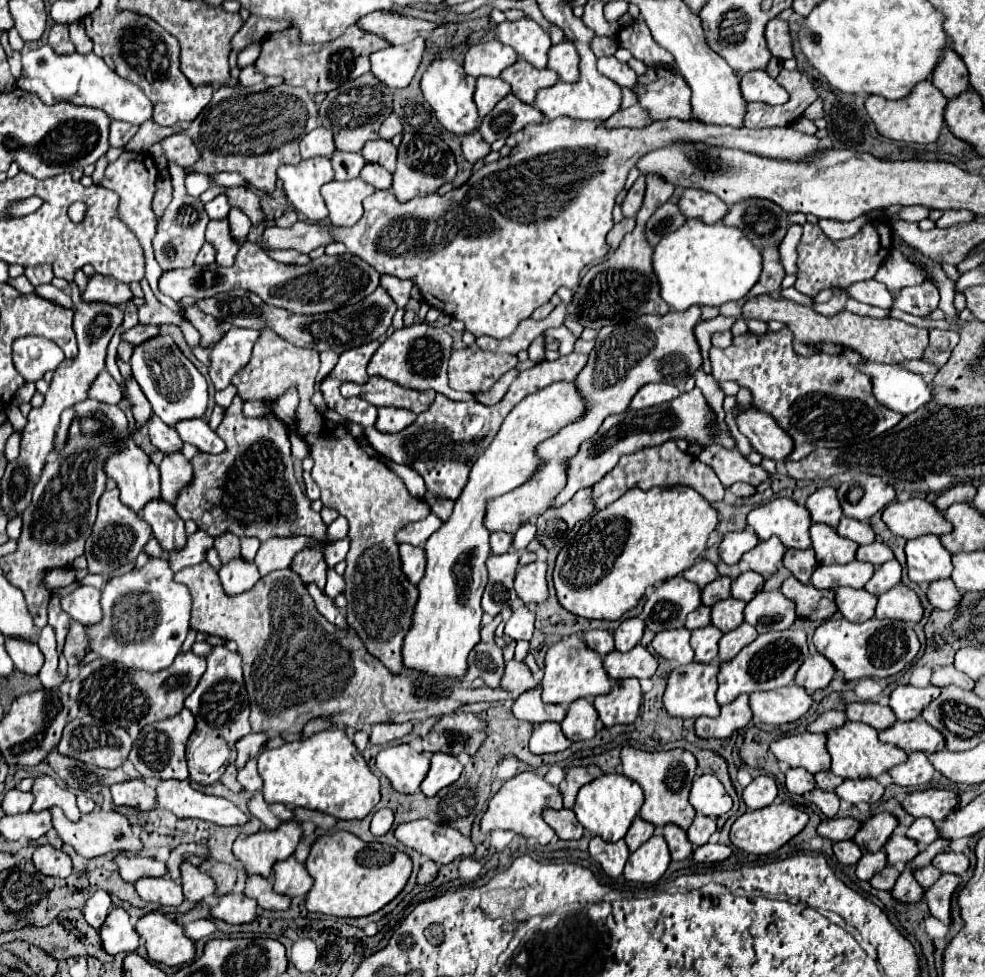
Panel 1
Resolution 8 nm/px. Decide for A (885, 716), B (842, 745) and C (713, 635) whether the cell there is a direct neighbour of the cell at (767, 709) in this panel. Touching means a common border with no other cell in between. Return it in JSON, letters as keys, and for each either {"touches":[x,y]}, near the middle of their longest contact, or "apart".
{"A":"apart","B":"apart","C":"apart"}

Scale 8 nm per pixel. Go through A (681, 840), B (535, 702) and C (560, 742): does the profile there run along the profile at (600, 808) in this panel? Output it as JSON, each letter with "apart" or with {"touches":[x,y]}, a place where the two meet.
{"A":"apart","B":"apart","C":"apart"}

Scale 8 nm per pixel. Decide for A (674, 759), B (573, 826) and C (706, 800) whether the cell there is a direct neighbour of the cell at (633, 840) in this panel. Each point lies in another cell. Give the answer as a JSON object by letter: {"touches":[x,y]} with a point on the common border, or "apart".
{"A":{"touches":[647,821]},"B":"apart","C":"apart"}

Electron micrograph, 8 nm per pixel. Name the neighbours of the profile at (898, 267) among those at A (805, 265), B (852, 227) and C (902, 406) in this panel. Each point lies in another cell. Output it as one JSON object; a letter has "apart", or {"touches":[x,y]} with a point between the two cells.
{"A":{"touches":[882,262]},"B":"apart","C":"apart"}

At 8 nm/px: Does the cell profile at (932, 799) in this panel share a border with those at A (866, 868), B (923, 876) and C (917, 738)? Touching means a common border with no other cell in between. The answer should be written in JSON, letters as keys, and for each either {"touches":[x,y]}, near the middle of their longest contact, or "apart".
{"A":"apart","B":"apart","C":"apart"}

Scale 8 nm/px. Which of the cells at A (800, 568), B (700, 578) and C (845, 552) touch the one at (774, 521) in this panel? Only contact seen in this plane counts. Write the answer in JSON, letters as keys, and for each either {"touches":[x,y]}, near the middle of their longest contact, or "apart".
{"A":{"touches":[798,549]},"B":"apart","C":{"touches":[809,535]}}

